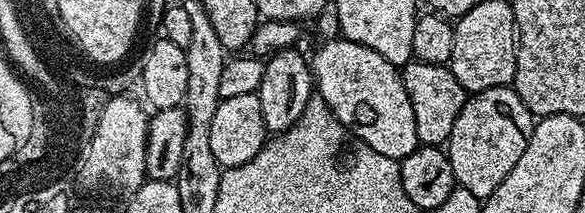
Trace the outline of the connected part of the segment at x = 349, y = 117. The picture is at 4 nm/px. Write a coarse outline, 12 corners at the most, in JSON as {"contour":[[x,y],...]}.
{"contour":[[335,38],[312,56],[347,133],[400,162],[420,146],[401,71]]}

